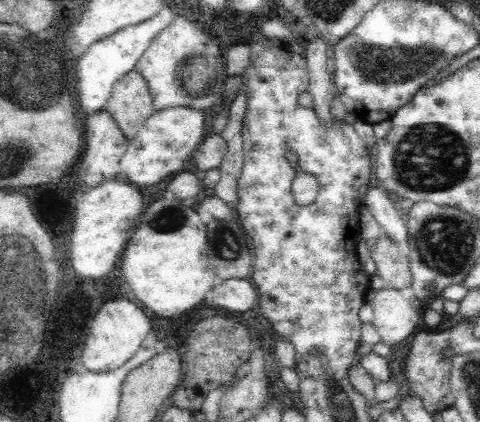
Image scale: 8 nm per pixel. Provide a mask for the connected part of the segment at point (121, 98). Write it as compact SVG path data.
M136 70L116 82L106 110L129 140L136 136L144 120L156 112L146 80Z

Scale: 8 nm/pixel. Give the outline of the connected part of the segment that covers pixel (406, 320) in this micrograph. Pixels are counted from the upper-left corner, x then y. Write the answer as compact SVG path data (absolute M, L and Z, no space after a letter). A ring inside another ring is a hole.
M391 287L378 289L371 302L372 324L387 345L406 342L414 336L420 322L419 306L406 300L399 290Z

